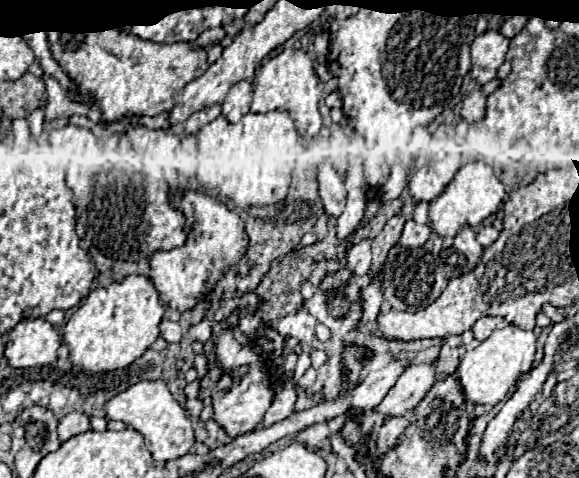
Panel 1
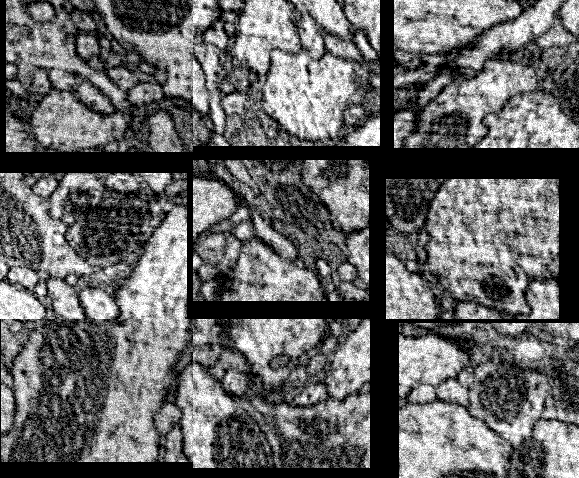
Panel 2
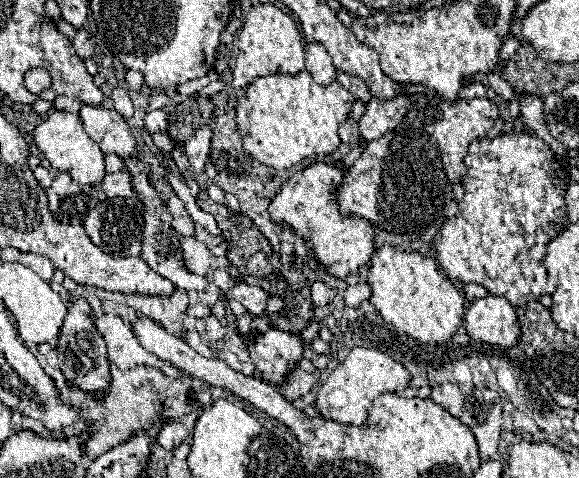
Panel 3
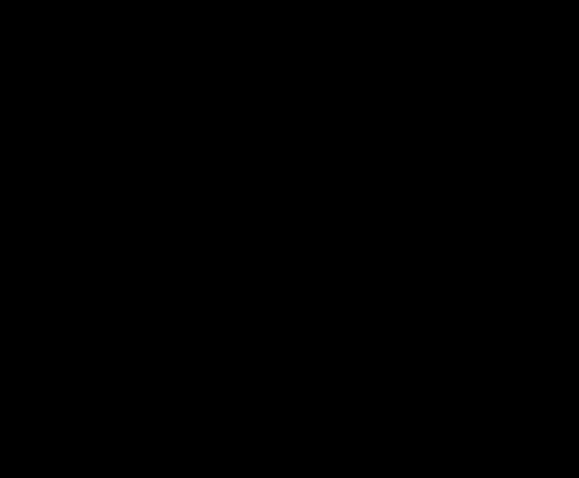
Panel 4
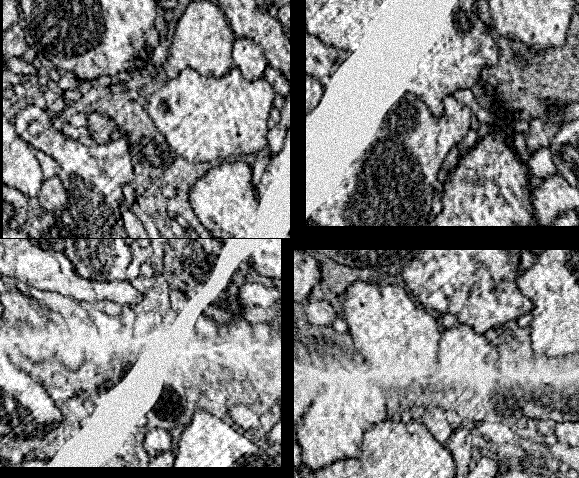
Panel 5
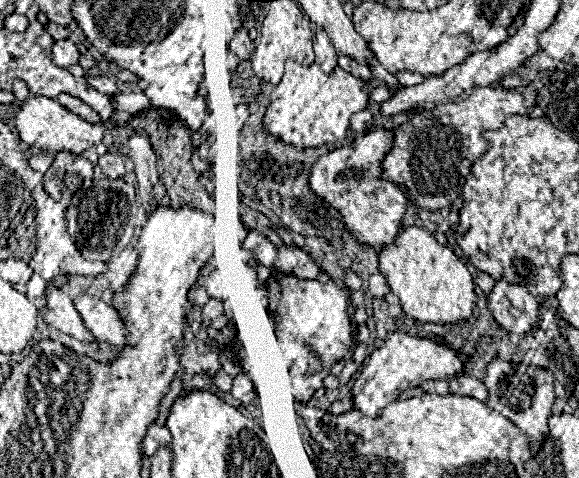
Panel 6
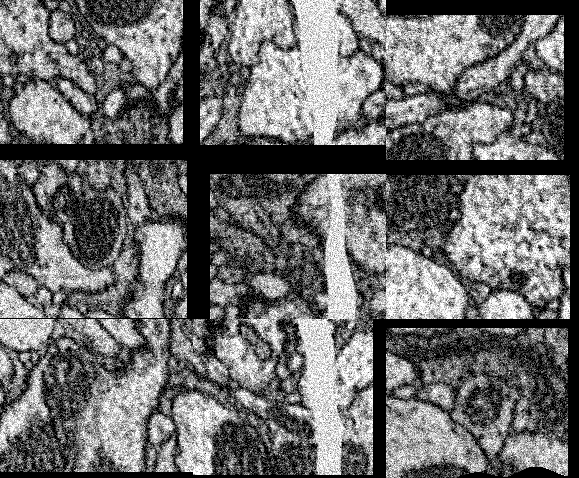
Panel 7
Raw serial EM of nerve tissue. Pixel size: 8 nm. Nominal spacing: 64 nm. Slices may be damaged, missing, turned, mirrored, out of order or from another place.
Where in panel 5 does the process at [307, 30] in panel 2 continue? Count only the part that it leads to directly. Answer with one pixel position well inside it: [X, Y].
[249, 56]

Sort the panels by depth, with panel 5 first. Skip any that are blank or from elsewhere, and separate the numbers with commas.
5, 3, 1, 7, 6, 2

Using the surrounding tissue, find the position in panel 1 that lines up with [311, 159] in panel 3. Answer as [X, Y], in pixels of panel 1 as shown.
[224, 199]

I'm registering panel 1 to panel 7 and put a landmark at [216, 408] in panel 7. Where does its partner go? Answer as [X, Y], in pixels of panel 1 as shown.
[273, 459]

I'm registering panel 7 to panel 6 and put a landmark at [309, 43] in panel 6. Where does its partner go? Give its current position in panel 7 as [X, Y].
[288, 23]

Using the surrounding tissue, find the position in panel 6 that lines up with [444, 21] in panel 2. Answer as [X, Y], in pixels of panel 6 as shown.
[432, 42]

